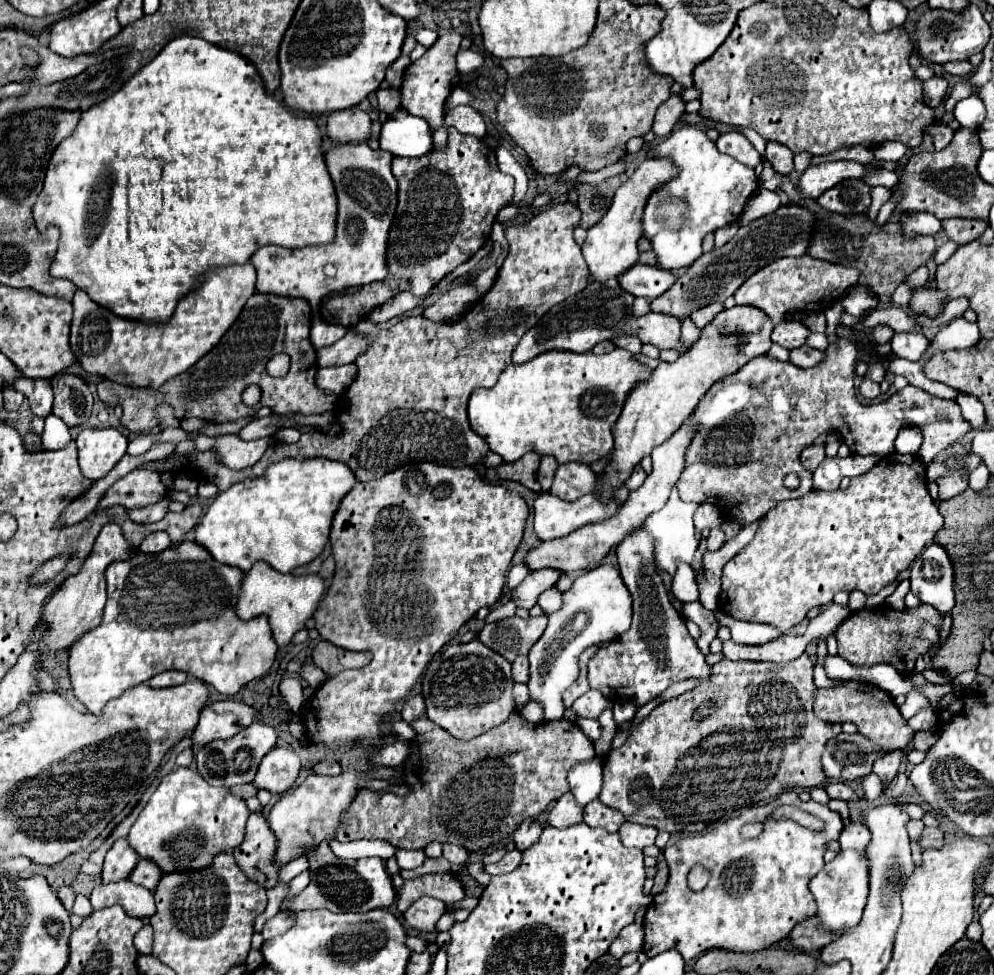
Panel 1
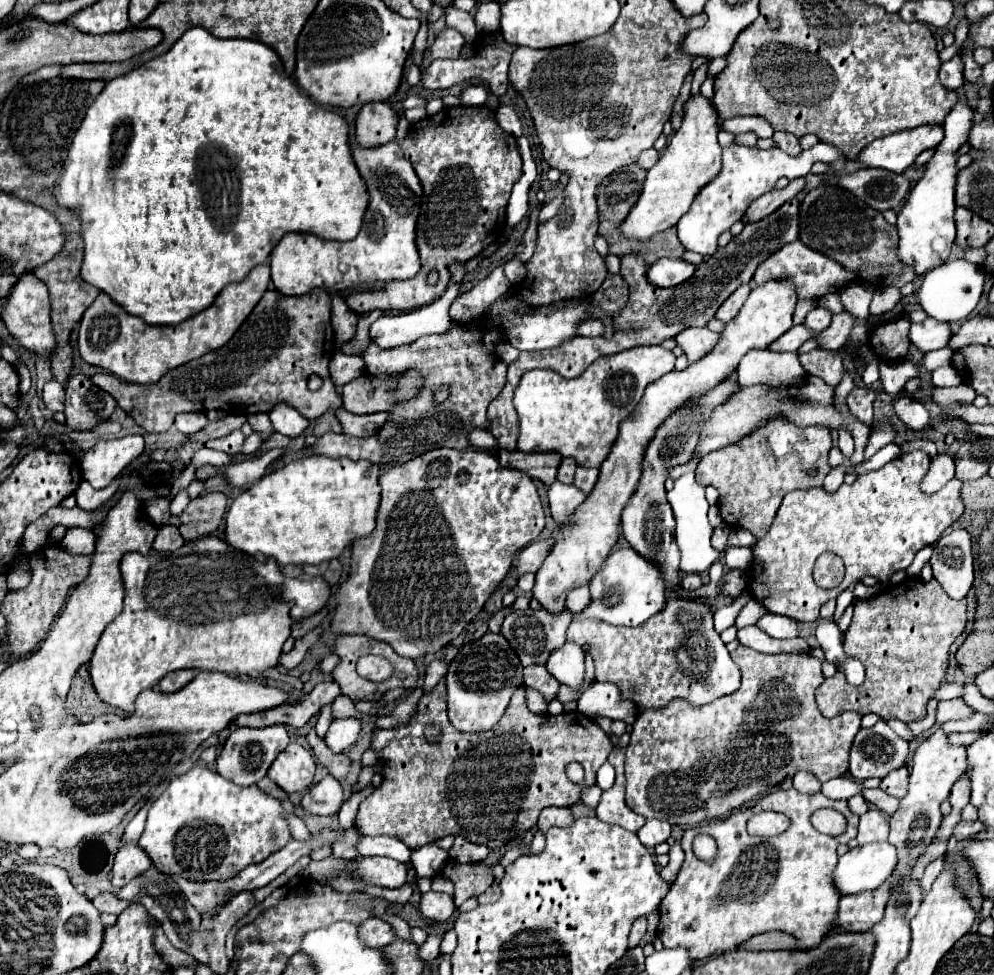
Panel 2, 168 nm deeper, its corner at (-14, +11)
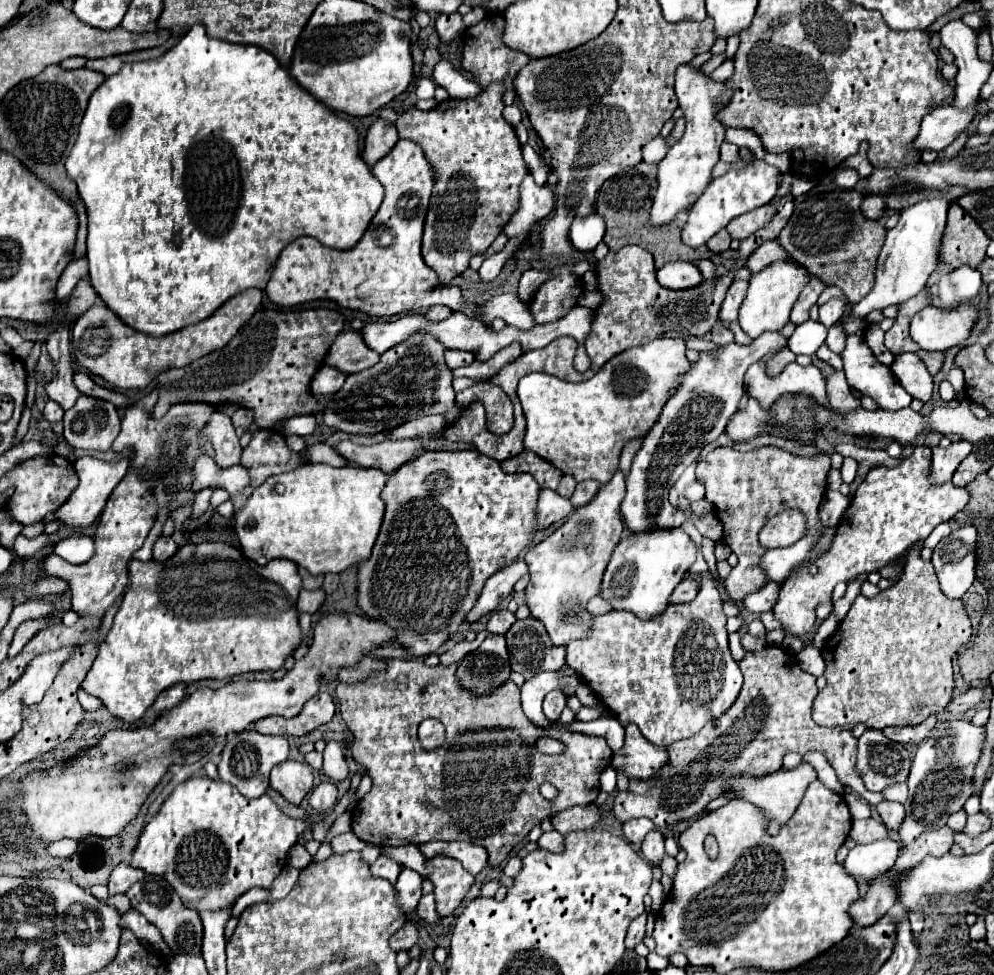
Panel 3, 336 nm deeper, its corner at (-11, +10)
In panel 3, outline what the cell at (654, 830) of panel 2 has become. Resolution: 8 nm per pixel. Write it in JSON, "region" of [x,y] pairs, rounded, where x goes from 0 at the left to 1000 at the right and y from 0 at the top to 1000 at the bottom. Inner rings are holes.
{"region":[[[662,851],[652,853],[650,859],[648,859],[648,864],[646,864],[646,876],[648,876],[648,880],[654,886],[662,888],[664,886],[664,880],[670,876],[668,874],[668,855],[662,853]]]}

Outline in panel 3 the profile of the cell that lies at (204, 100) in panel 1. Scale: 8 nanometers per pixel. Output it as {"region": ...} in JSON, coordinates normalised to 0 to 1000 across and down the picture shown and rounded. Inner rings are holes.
{"region":[[[195,25],[187,37],[161,59],[135,66],[129,64],[121,70],[121,74],[107,80],[105,86],[97,90],[80,125],[76,148],[66,162],[66,178],[76,187],[78,199],[89,217],[87,265],[91,271],[91,289],[97,302],[115,322],[121,324],[121,328],[125,328],[125,332],[151,345],[165,345],[197,332],[213,324],[215,318],[219,318],[229,306],[245,299],[247,295],[268,295],[272,277],[282,256],[298,242],[314,242],[338,256],[354,254],[364,244],[386,203],[384,189],[362,162],[360,137],[352,125],[338,119],[314,96],[310,96],[266,49],[209,39],[203,25]],[[175,240],[181,242],[181,250],[175,250]]]}

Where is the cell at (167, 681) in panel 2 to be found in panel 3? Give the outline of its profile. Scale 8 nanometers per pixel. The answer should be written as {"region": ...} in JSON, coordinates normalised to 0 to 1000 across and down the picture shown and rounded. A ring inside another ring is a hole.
{"region":[[[175,702],[175,704],[167,706],[167,708],[157,716],[157,720],[155,720],[155,724],[153,724],[155,730],[161,732],[161,728],[169,728],[169,726],[177,724],[177,722],[185,716],[185,712],[187,712],[187,702]]]}

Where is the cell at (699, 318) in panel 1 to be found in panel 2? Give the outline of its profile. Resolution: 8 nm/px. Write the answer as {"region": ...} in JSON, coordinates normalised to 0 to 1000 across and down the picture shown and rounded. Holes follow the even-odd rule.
{"region":[[[749,290],[749,292],[745,292],[725,315],[723,315],[723,319],[721,319],[721,327],[723,329],[735,329],[741,321],[743,321],[743,317],[745,317],[745,313],[749,311],[749,307],[752,307],[752,303],[754,303],[754,298],[756,298],[756,294]]]}

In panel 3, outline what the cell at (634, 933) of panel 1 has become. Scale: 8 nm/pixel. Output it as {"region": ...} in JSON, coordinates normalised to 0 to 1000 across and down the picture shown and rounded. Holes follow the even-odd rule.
{"region":[[[650,935],[644,937],[640,944],[636,944],[632,958],[630,958],[630,972],[638,972],[642,966],[646,966],[648,954],[650,954]]]}

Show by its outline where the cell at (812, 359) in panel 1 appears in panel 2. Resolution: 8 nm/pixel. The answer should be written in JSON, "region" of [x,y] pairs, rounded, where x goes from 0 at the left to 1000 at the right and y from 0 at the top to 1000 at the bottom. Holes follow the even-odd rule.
{"region":[[[818,358],[814,362],[804,364],[804,370],[812,378],[814,385],[826,387],[836,397],[842,397],[844,391],[848,389],[848,372],[846,372],[844,360],[838,362],[838,360]]]}

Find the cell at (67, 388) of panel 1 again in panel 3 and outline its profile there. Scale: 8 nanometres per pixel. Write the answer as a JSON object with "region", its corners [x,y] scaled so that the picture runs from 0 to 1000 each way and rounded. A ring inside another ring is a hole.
{"region":[[[85,406],[64,423],[64,449],[74,459],[109,462],[121,443],[121,427],[113,412]]]}

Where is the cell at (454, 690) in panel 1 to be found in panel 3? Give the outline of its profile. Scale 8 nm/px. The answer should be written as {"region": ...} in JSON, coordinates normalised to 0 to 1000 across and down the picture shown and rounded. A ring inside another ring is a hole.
{"region":[[[491,650],[481,667],[461,679],[459,695],[477,714],[495,712],[513,695],[513,677],[507,652]]]}

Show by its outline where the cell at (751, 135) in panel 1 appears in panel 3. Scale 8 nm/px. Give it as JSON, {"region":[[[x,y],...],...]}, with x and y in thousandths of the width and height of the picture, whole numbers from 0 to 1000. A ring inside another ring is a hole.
{"region":[[[730,131],[730,146],[740,148],[744,152],[753,152],[761,158],[761,162],[769,160],[769,152],[767,152],[767,144],[759,133],[751,133],[751,131]]]}

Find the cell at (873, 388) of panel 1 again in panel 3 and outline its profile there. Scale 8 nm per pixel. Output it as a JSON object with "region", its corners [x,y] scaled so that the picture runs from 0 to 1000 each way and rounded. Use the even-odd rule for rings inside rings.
{"region":[[[905,363],[895,375],[901,390],[909,396],[918,408],[934,412],[938,406],[938,386],[934,384],[930,371],[922,363]]]}

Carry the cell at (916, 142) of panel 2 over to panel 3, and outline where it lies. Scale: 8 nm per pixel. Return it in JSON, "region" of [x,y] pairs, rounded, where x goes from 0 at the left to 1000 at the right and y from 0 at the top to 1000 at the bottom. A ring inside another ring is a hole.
{"region":[[[984,107],[978,113],[962,113],[960,109],[942,111],[930,119],[926,137],[915,146],[915,154],[942,154],[946,156],[966,133],[972,133],[984,115]]]}

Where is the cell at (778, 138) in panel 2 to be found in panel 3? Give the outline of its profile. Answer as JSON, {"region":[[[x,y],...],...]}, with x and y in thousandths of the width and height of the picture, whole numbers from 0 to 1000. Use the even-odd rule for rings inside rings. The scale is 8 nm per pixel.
{"region":[[[771,156],[769,164],[773,168],[785,170],[785,174],[789,174],[789,176],[795,176],[795,172],[797,172],[797,160],[795,158],[777,158],[777,156]]]}

